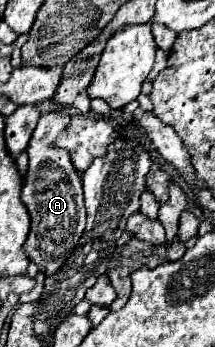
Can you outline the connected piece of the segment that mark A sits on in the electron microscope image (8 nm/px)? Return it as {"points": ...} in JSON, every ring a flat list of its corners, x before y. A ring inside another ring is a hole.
{"points":[[48,111,40,117,32,139,26,147,28,153,28,171,22,187,22,201,30,213,32,225,30,235,24,243,24,253,30,261,38,265,38,269,50,277,54,275,64,261,74,251,78,239,82,237,86,225,86,207,82,193,82,177,78,175,70,151,56,147,58,135,70,125,70,117,58,111]]}

